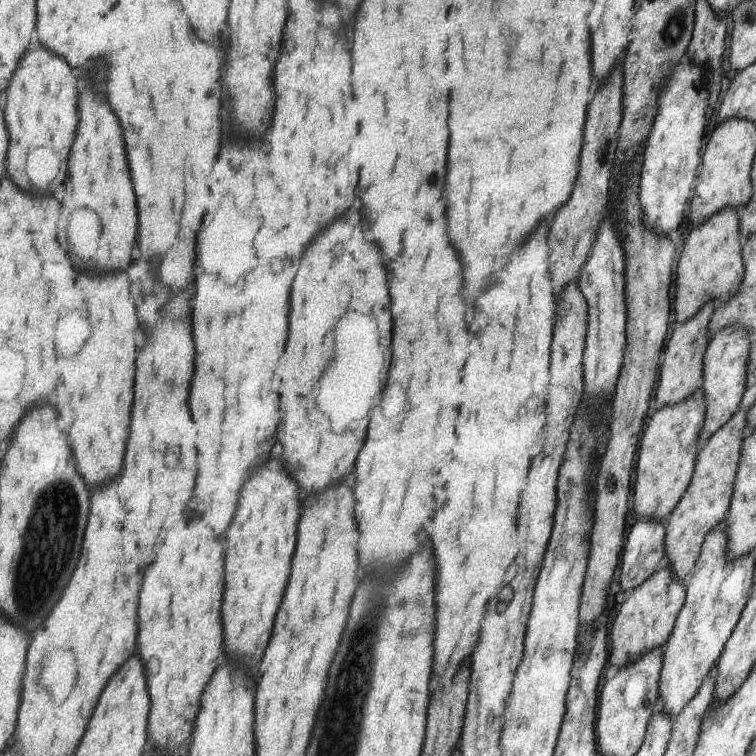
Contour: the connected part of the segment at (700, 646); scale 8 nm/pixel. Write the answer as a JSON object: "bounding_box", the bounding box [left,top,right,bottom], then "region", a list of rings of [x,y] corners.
{"bounding_box":[657,522,755,718],"region":[[[721,522],[707,532],[693,570],[681,581],[684,602],[662,648],[662,670],[659,671],[657,688],[657,694],[663,700],[660,712],[667,714],[669,718],[677,716],[683,706],[687,706],[687,702],[697,694],[703,678],[715,666],[721,649],[731,636],[731,631],[747,602],[755,562],[749,553],[735,560],[727,560],[726,544],[725,526],[724,522]]]}

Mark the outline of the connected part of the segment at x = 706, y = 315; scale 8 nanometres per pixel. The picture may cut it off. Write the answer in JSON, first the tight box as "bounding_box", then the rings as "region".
{"bounding_box":[655,301,716,408],"region":[[[713,301],[707,302],[687,322],[683,324],[675,323],[667,344],[663,346],[663,352],[658,362],[659,380],[657,380],[657,390],[655,390],[655,405],[657,408],[673,406],[673,404],[683,402],[687,396],[691,396],[702,388],[702,358],[710,337],[707,325],[715,310],[715,305],[716,303]]]}

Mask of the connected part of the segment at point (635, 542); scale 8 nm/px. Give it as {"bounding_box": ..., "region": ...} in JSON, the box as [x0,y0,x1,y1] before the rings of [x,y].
{"bounding_box":[619,520,665,595],"region":[[[637,520],[625,536],[619,586],[626,595],[647,580],[664,561],[665,529],[660,520]]]}

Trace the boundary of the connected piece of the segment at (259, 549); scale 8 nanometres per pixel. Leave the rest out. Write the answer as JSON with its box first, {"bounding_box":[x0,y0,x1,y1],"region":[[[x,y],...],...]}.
{"bounding_box":[223,458,299,668],"region":[[[273,458],[273,462],[269,460],[255,470],[251,482],[243,486],[239,514],[235,514],[235,522],[227,532],[227,594],[223,606],[225,644],[231,656],[241,656],[251,668],[257,668],[259,658],[271,640],[275,616],[289,584],[299,516],[299,484],[285,470],[283,460]]]}

